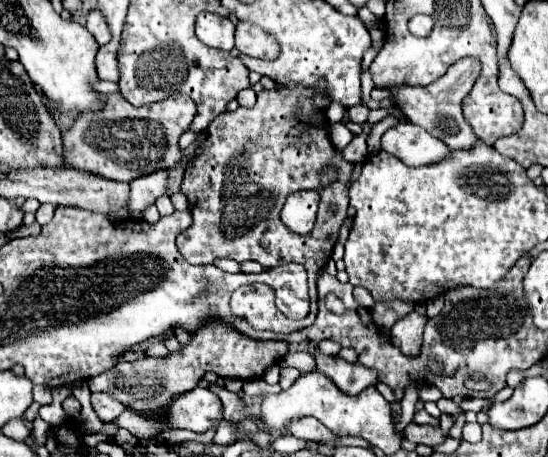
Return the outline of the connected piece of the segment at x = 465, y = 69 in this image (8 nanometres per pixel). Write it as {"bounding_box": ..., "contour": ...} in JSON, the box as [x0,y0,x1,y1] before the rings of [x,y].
{"bounding_box":[390,59,480,149],"contour":[[[462,59],[462,61],[456,61],[444,77],[440,77],[436,83],[428,85],[428,87],[408,87],[408,85],[394,85],[390,91],[392,91],[392,97],[394,97],[394,105],[400,107],[400,111],[404,113],[404,117],[414,123],[414,125],[420,125],[424,127],[432,137],[438,137],[440,141],[444,141],[450,149],[468,149],[472,147],[478,137],[474,135],[474,131],[470,129],[470,125],[464,121],[464,115],[462,115],[462,101],[464,97],[470,93],[474,81],[478,79],[478,73],[480,73],[480,65],[478,65],[478,59]]]}

